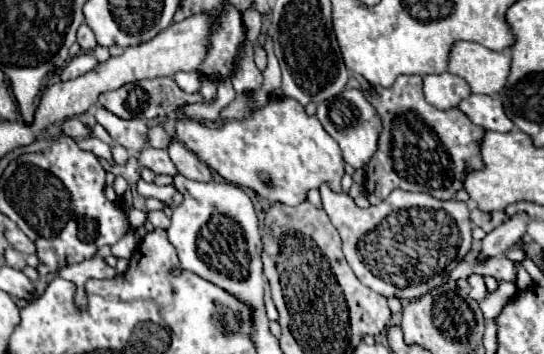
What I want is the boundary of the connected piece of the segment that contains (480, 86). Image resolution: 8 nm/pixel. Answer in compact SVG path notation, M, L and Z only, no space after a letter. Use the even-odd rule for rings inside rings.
M457 41L449 51L449 73L463 77L473 93L499 93L509 75L511 59L503 51L491 51L479 43Z

